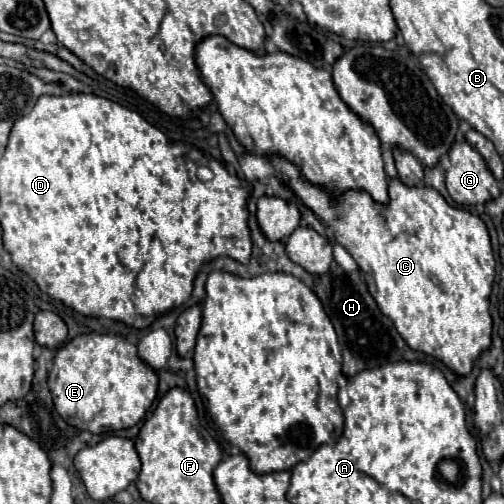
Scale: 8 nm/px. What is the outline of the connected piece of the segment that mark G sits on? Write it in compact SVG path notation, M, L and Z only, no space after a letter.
M466 139L454 141L448 157L452 165L446 171L446 189L456 203L476 205L500 195L486 161Z

